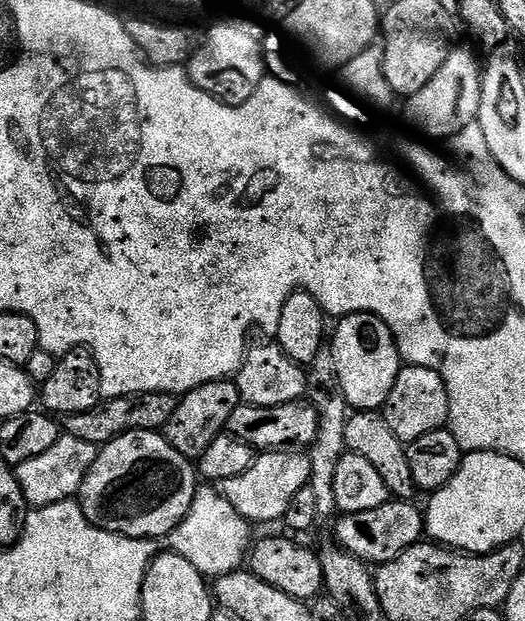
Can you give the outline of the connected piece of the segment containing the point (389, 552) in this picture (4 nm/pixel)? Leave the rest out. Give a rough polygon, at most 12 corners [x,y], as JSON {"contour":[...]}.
{"contour":[[413,502],[343,514],[337,546],[367,565],[400,557],[424,535]]}

